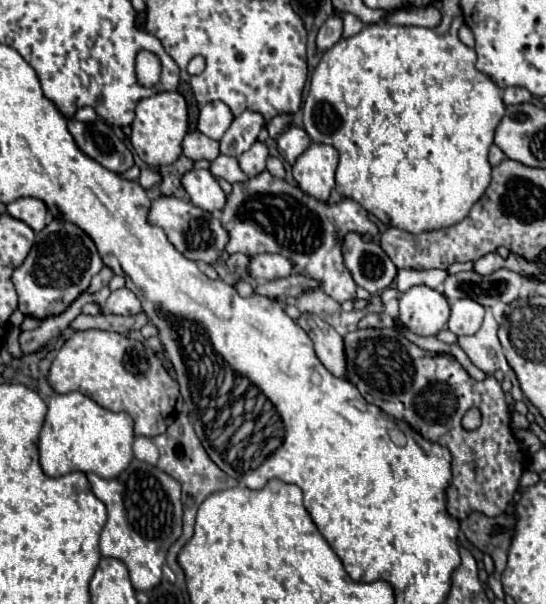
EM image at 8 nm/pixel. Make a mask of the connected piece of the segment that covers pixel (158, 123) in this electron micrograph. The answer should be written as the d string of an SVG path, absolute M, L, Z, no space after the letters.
M164 91L148 99L142 99L136 105L130 143L144 163L148 163L150 167L160 167L160 165L174 163L180 157L182 153L180 145L186 135L186 129L188 129L188 113L186 113L184 97L176 91Z

